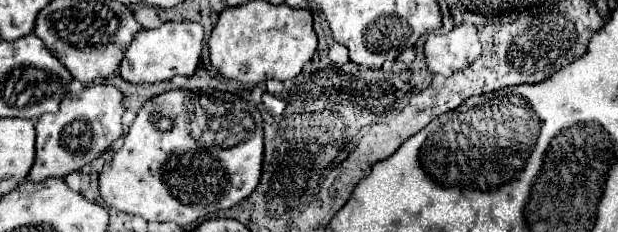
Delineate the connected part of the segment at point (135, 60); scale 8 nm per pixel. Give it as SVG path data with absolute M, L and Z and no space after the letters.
M167 21L159 29L141 29L137 39L125 51L125 59L119 67L121 79L129 83L157 83L169 81L175 75L191 77L201 61L203 51L203 27L191 21Z

